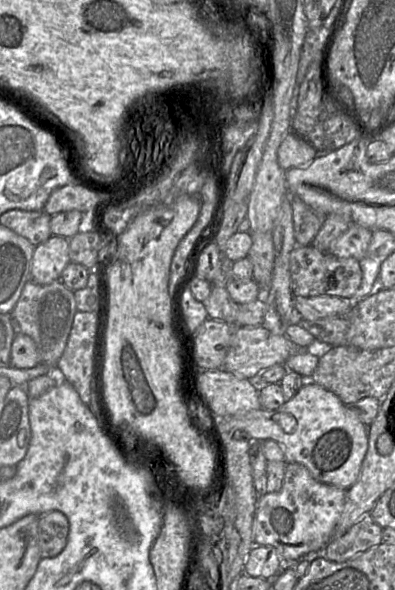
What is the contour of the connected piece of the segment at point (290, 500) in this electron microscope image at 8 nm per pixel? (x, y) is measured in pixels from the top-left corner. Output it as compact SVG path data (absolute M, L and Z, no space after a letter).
M287 463L280 491L258 497L252 527L254 544L275 547L284 565L295 566L301 559L312 562L322 554L323 548L331 540L333 530L343 512L346 495L346 490L316 481L304 465Z

